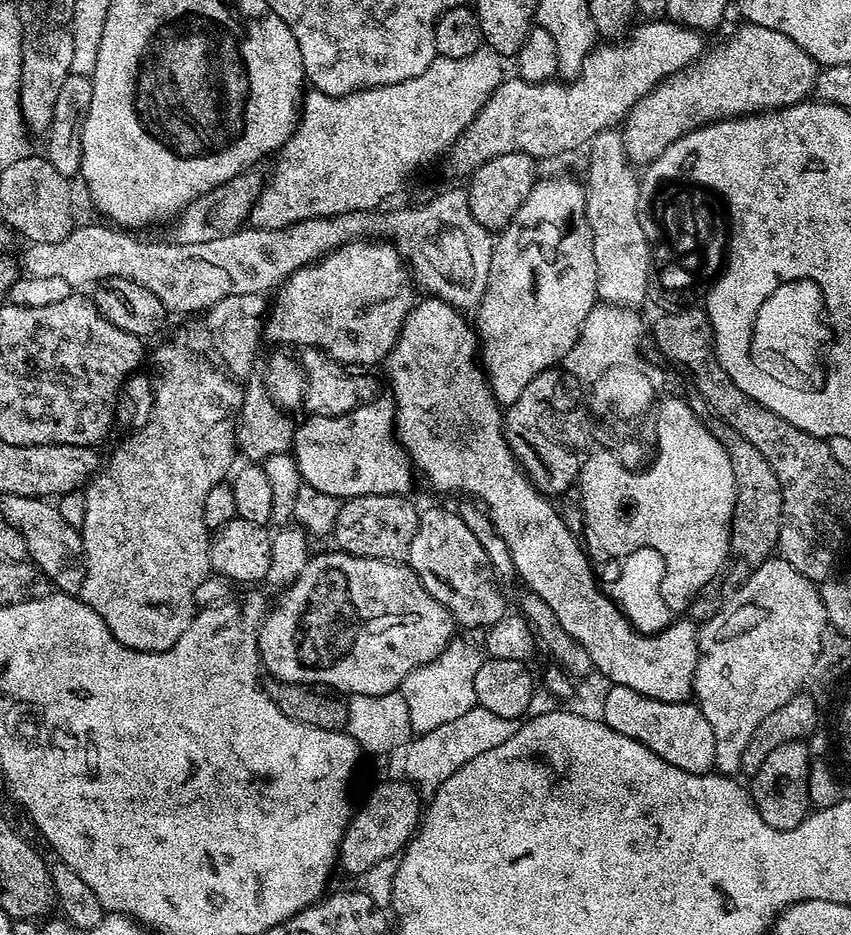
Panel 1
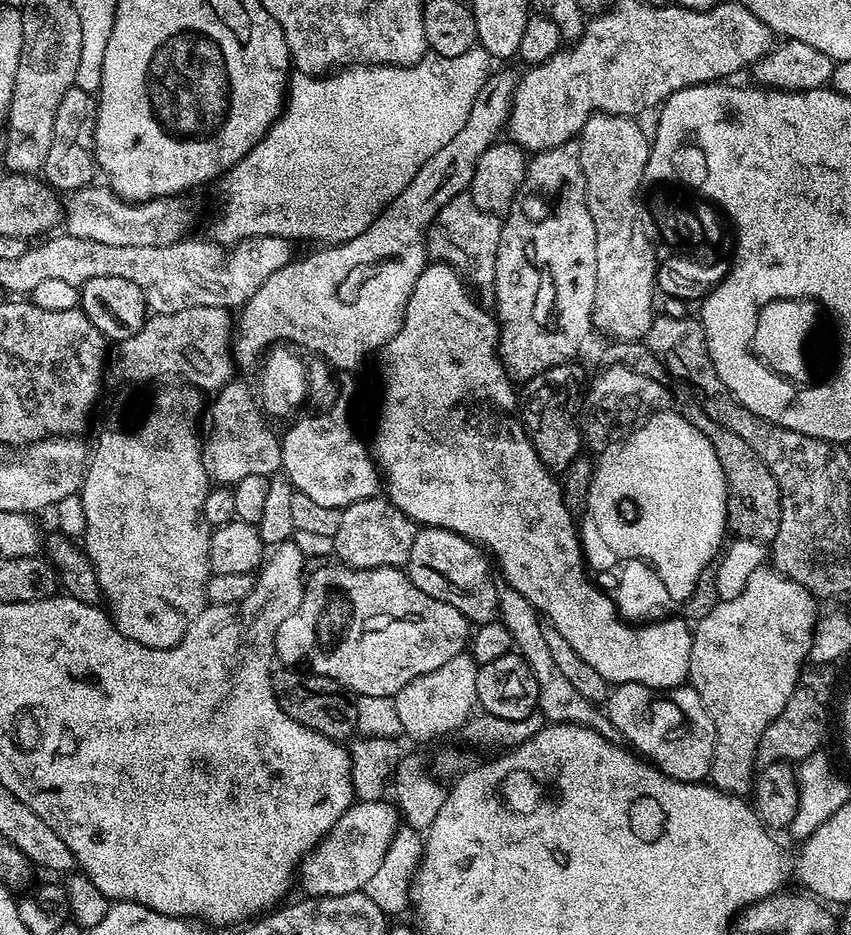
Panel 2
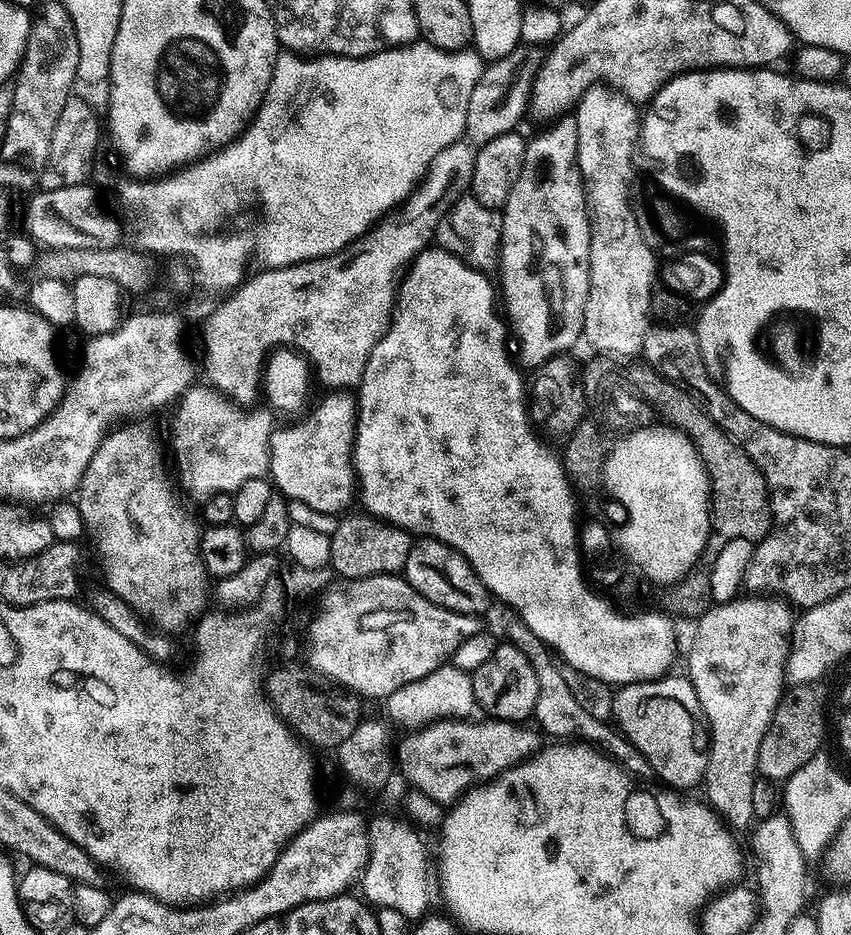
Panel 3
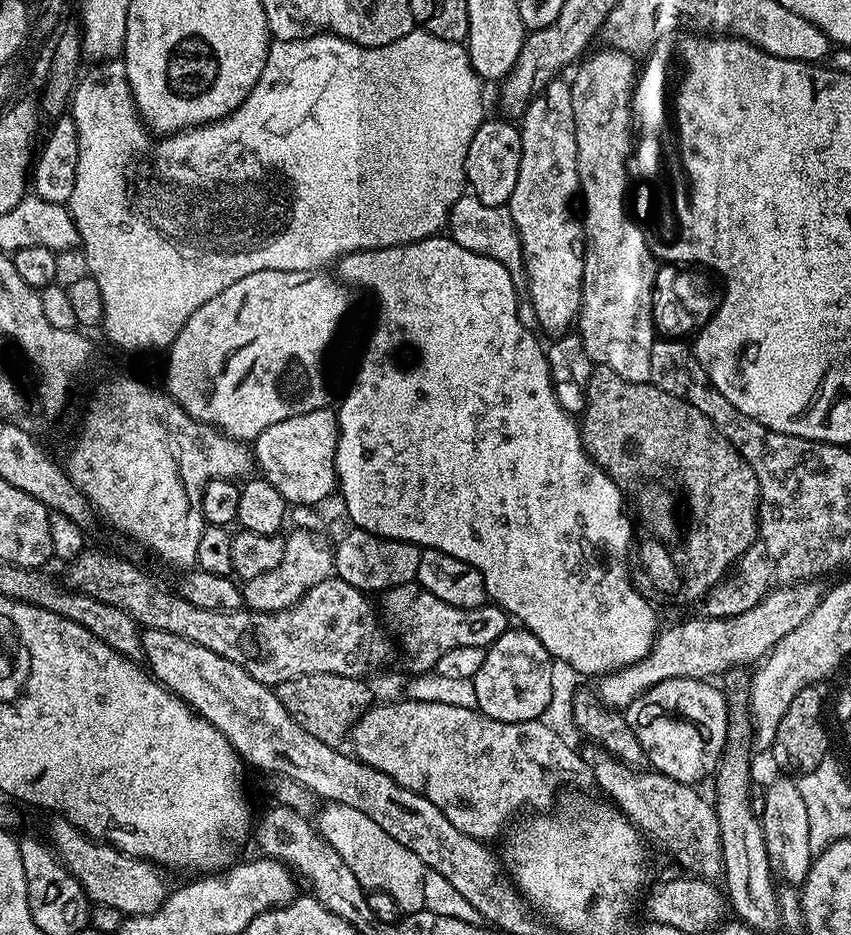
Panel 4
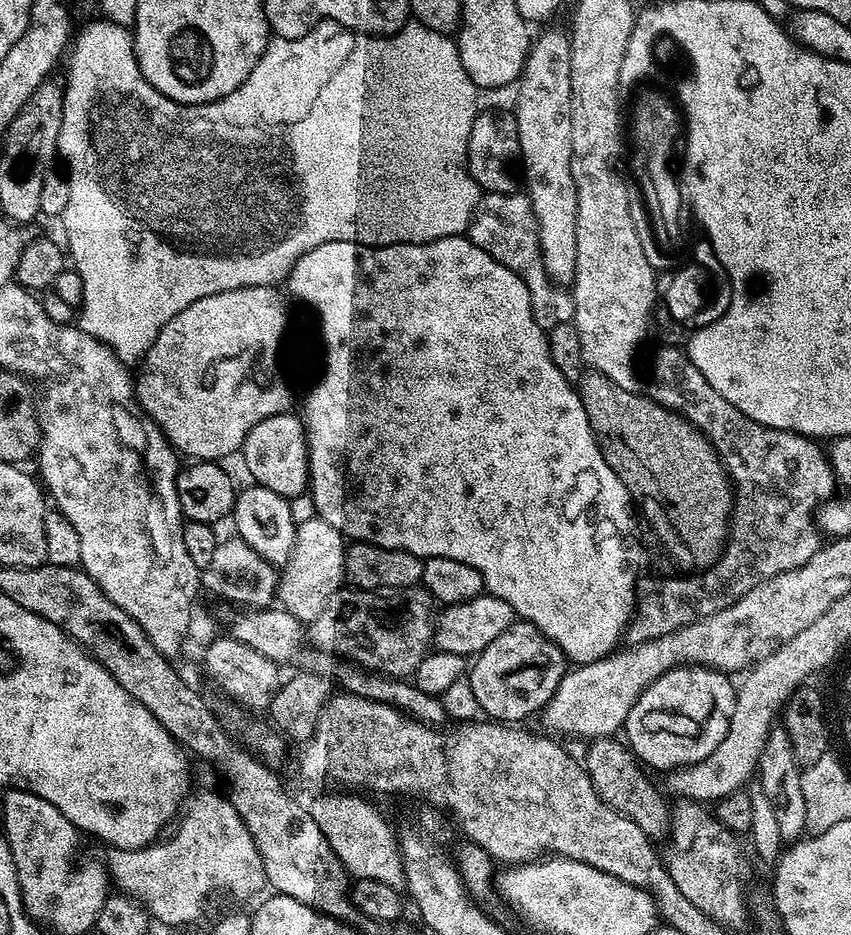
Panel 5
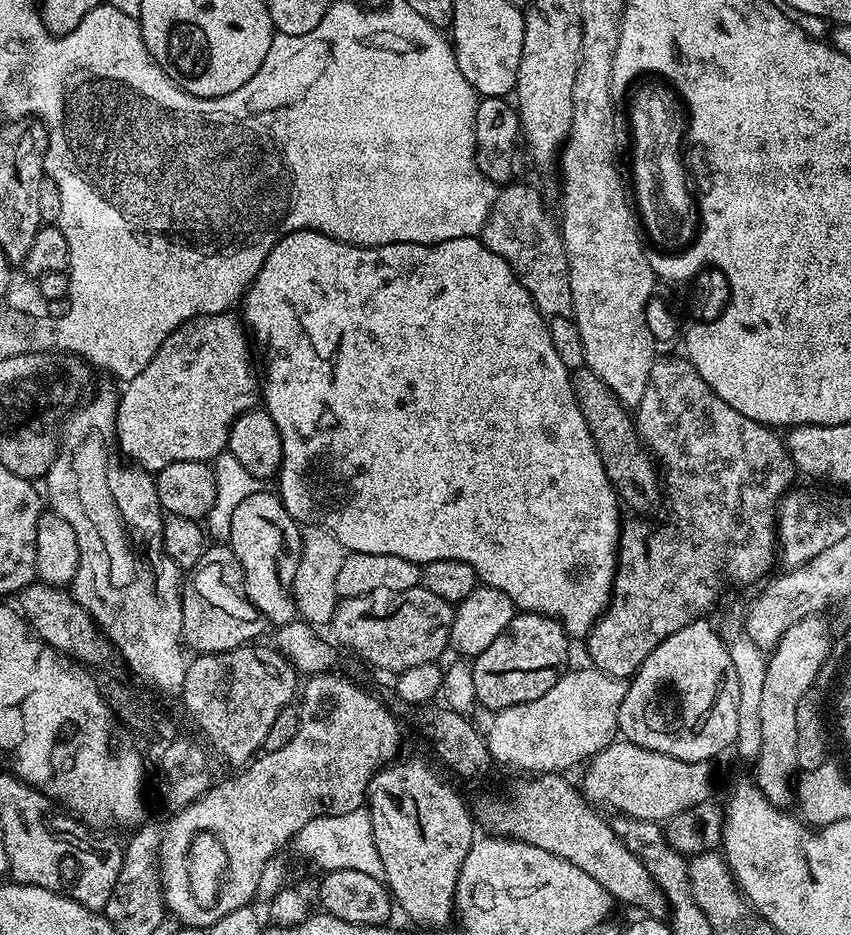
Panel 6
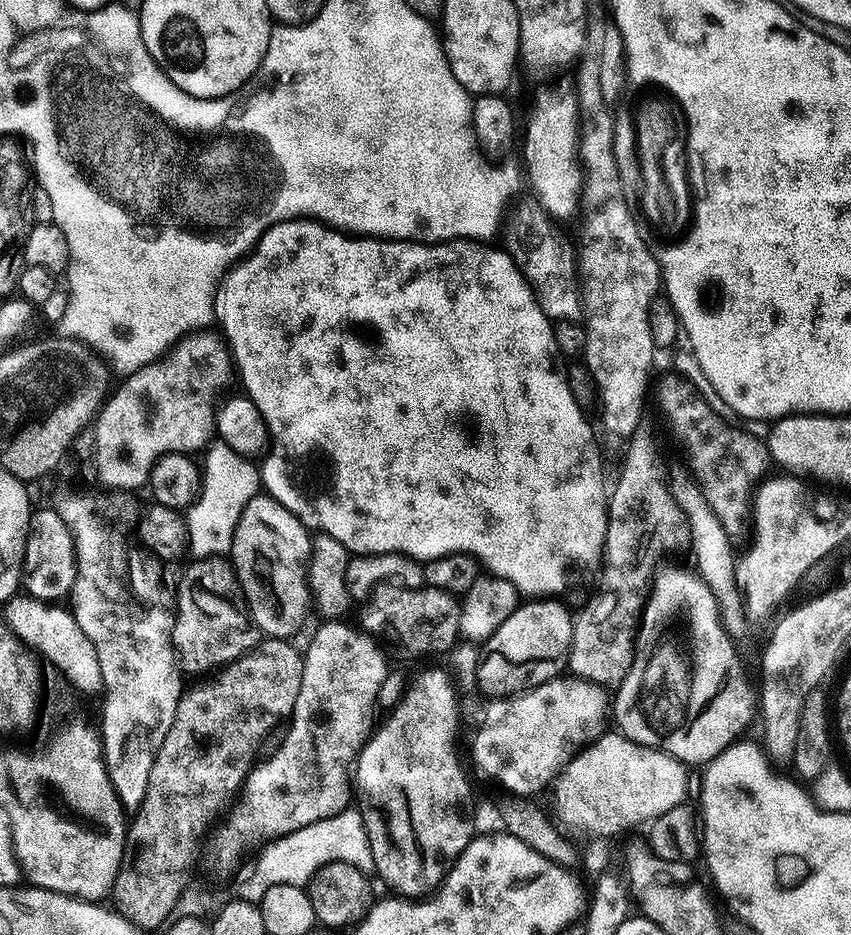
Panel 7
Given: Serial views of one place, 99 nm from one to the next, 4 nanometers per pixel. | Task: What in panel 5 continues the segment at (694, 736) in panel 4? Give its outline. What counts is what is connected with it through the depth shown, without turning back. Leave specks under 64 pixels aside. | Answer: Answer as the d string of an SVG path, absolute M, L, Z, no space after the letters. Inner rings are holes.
M685 666L671 668L666 674L662 674L655 682L634 702L630 710L623 731L628 732L626 743L632 749L641 765L652 768L664 768L663 770L675 770L684 768L687 764L702 762L726 738L730 718L734 714L736 705L736 688L731 684L729 677L715 668L702 668L699 666Z

